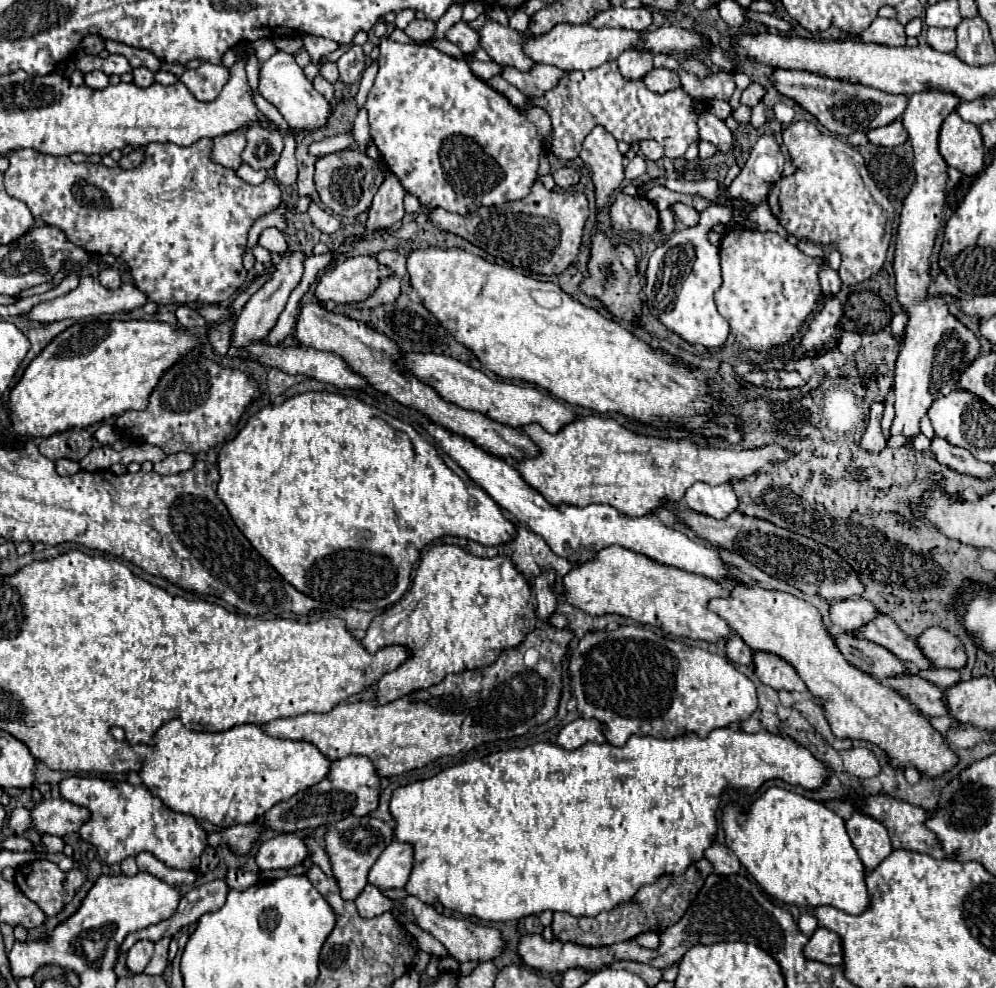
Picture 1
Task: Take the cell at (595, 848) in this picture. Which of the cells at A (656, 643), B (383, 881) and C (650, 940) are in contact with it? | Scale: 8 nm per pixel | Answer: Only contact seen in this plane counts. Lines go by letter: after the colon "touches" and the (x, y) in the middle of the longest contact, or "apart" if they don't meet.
A: touches (688, 734)
B: touches (413, 856)
C: apart

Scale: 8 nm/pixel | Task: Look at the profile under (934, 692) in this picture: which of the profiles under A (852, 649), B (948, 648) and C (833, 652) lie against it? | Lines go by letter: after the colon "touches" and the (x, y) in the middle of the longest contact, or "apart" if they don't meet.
A: touches (894, 676)
B: apart
C: touches (907, 698)

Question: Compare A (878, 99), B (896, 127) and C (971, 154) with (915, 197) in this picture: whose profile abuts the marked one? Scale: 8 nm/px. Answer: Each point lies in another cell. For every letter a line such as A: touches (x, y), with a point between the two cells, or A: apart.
A: touches (905, 107)
B: touches (905, 128)
C: touches (938, 138)

